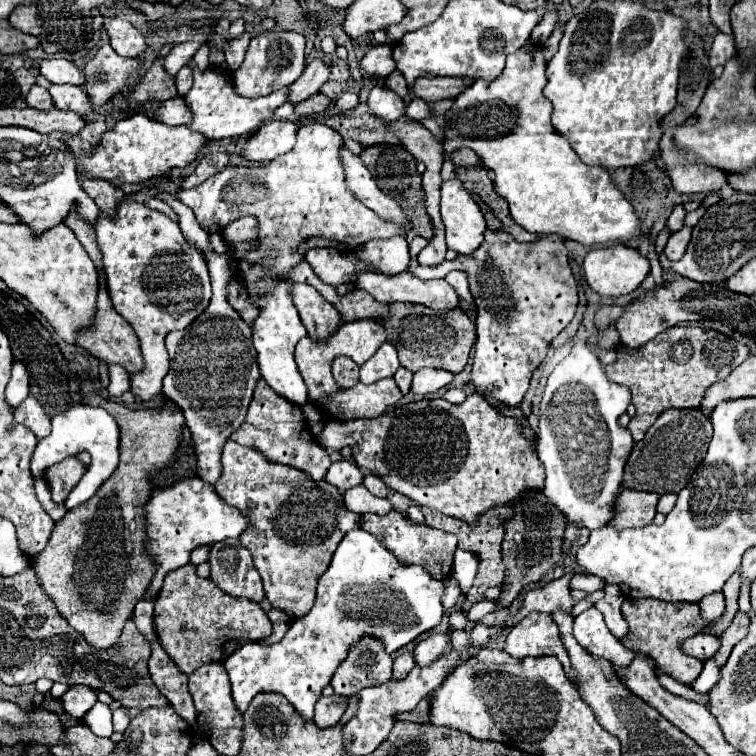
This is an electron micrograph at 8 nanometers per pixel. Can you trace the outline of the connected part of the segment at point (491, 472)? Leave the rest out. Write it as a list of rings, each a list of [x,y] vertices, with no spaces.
[[[470,394],[458,406],[446,402],[444,398],[418,400],[370,420],[328,420],[324,422],[324,428],[316,440],[320,446],[332,450],[352,446],[358,466],[364,472],[382,476],[388,488],[412,498],[418,502],[418,506],[428,506],[430,510],[438,510],[470,524],[494,504],[508,504],[526,488],[540,490],[544,484],[544,468],[536,456],[534,442],[526,442],[526,438],[520,434],[520,420],[498,414],[498,410],[480,394]]]

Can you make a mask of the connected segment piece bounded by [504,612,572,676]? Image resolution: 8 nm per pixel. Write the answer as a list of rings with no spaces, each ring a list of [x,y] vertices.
[[[530,612],[526,618],[522,618],[518,624],[512,626],[507,635],[504,650],[510,656],[524,658],[524,656],[556,656],[566,674],[572,676],[568,654],[562,646],[560,632],[556,624],[552,622],[550,614],[542,612]]]

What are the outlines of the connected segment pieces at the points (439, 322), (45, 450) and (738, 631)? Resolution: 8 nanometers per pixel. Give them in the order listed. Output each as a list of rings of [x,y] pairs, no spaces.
[[[356,288],[346,294],[338,294],[338,292],[320,292],[320,294],[340,312],[340,316],[346,322],[354,322],[362,318],[380,320],[386,328],[388,342],[394,344],[400,354],[400,364],[410,372],[416,372],[424,366],[432,366],[458,374],[466,366],[470,350],[476,342],[474,322],[468,320],[468,316],[458,308],[440,314],[424,304],[404,304],[404,302],[380,304],[368,292],[360,292]]]
[[[76,404],[64,412],[58,412],[52,416],[52,432],[50,436],[38,440],[38,446],[34,450],[34,456],[31,458],[30,470],[34,478],[44,478],[44,472],[47,468],[58,462],[58,458],[66,458],[66,456],[74,456],[80,450],[90,452],[92,462],[86,468],[82,480],[78,486],[74,486],[74,490],[70,492],[68,500],[64,502],[64,506],[76,508],[80,502],[88,500],[90,492],[96,492],[98,486],[116,470],[118,466],[118,440],[120,440],[120,430],[116,420],[112,418],[112,414],[108,414],[104,408],[96,408],[96,406],[86,406],[86,404]]]
[[[736,614],[734,622],[730,624],[730,628],[720,636],[722,646],[720,646],[720,650],[714,654],[714,660],[718,662],[718,666],[724,666],[726,660],[728,660],[728,656],[730,656],[730,652],[732,652],[732,648],[734,648],[740,640],[744,640],[744,636],[748,634],[748,624],[750,624],[750,618],[748,618],[746,614]]]

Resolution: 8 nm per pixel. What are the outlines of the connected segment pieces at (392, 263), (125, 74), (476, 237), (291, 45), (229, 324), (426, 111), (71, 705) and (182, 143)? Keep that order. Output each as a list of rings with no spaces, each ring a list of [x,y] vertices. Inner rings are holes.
[[[392,236],[388,240],[370,240],[354,250],[354,256],[366,264],[372,264],[382,274],[398,274],[408,268],[408,242],[404,236]]]
[[[104,44],[94,58],[86,60],[82,68],[86,82],[82,84],[82,88],[88,92],[92,106],[98,108],[120,94],[124,88],[128,88],[128,80],[136,78],[138,70],[138,58],[122,58],[112,50],[110,44]]]
[[[456,176],[441,186],[440,212],[447,248],[458,254],[472,254],[484,240],[486,220]]]
[[[262,32],[252,36],[242,66],[232,72],[234,90],[240,96],[256,98],[292,84],[306,66],[304,48],[306,48],[306,38],[298,32]]]
[[[158,192],[158,200],[166,202],[178,216],[178,226],[184,238],[196,244],[208,262],[210,282],[212,282],[212,300],[208,308],[184,330],[170,332],[166,336],[166,348],[170,354],[170,372],[164,378],[162,394],[176,402],[186,418],[186,426],[192,432],[196,442],[196,456],[198,456],[198,476],[216,486],[222,466],[220,454],[228,436],[244,422],[246,408],[252,400],[252,392],[256,382],[260,380],[256,350],[252,346],[252,330],[240,318],[240,314],[230,306],[226,296],[226,284],[232,274],[234,260],[228,254],[218,254],[210,246],[210,236],[200,228],[196,222],[194,212],[184,206],[174,194]]]
[[[410,98],[410,104],[406,108],[406,116],[416,122],[422,122],[424,118],[434,118],[434,112],[430,110],[428,102],[418,100],[418,98]]]
[[[70,686],[64,696],[60,698],[64,704],[64,710],[74,716],[74,718],[82,718],[96,702],[96,692],[88,686]]]
[[[132,114],[126,120],[120,120],[112,130],[100,136],[100,142],[92,158],[84,160],[84,170],[90,176],[104,178],[114,186],[124,182],[144,182],[154,176],[162,176],[172,166],[186,166],[188,160],[188,132],[186,126],[168,126],[156,120],[150,120],[144,114]]]

